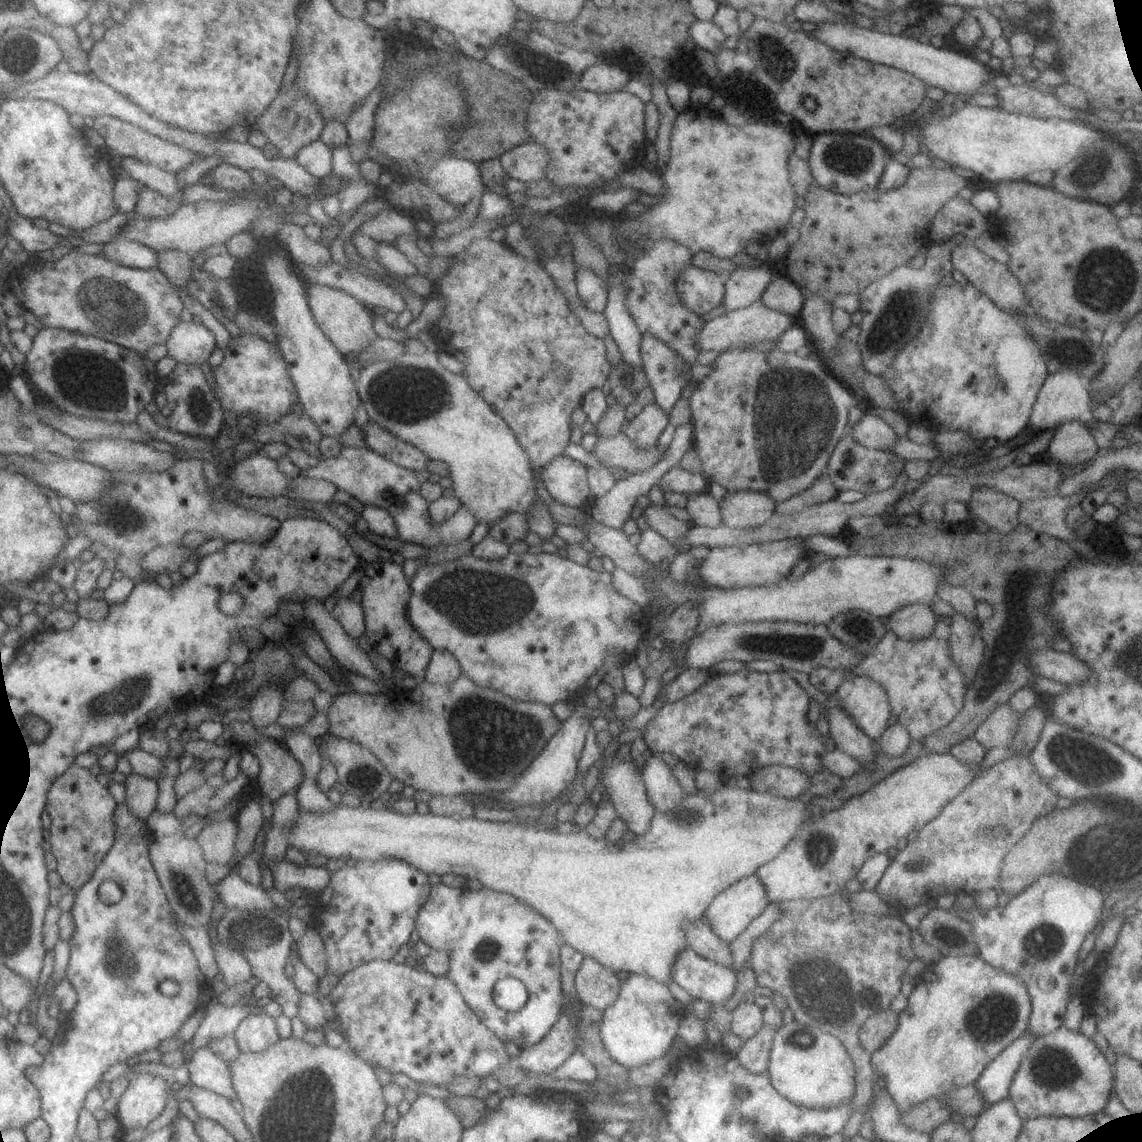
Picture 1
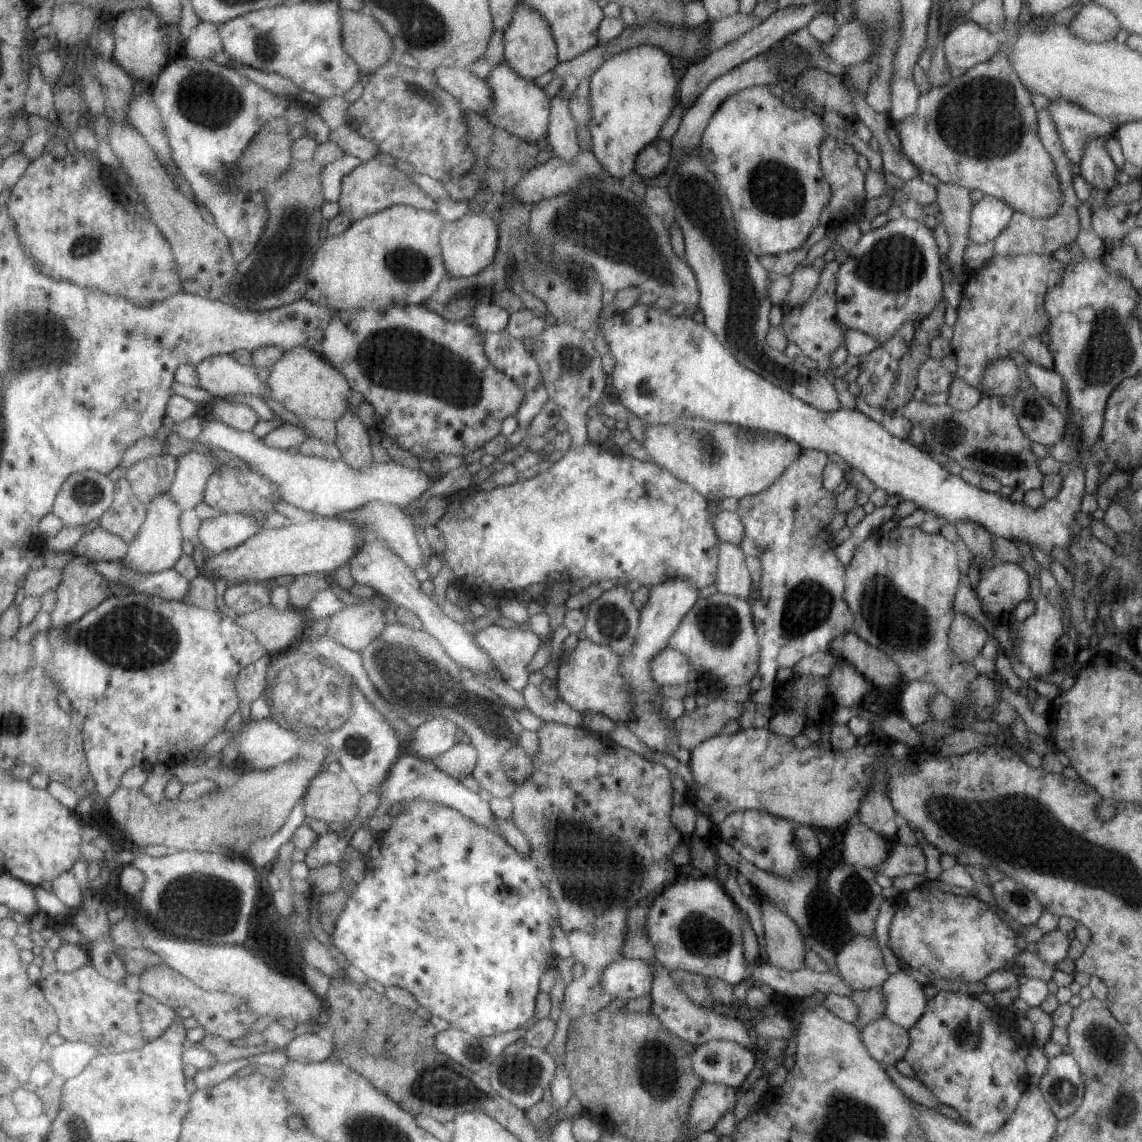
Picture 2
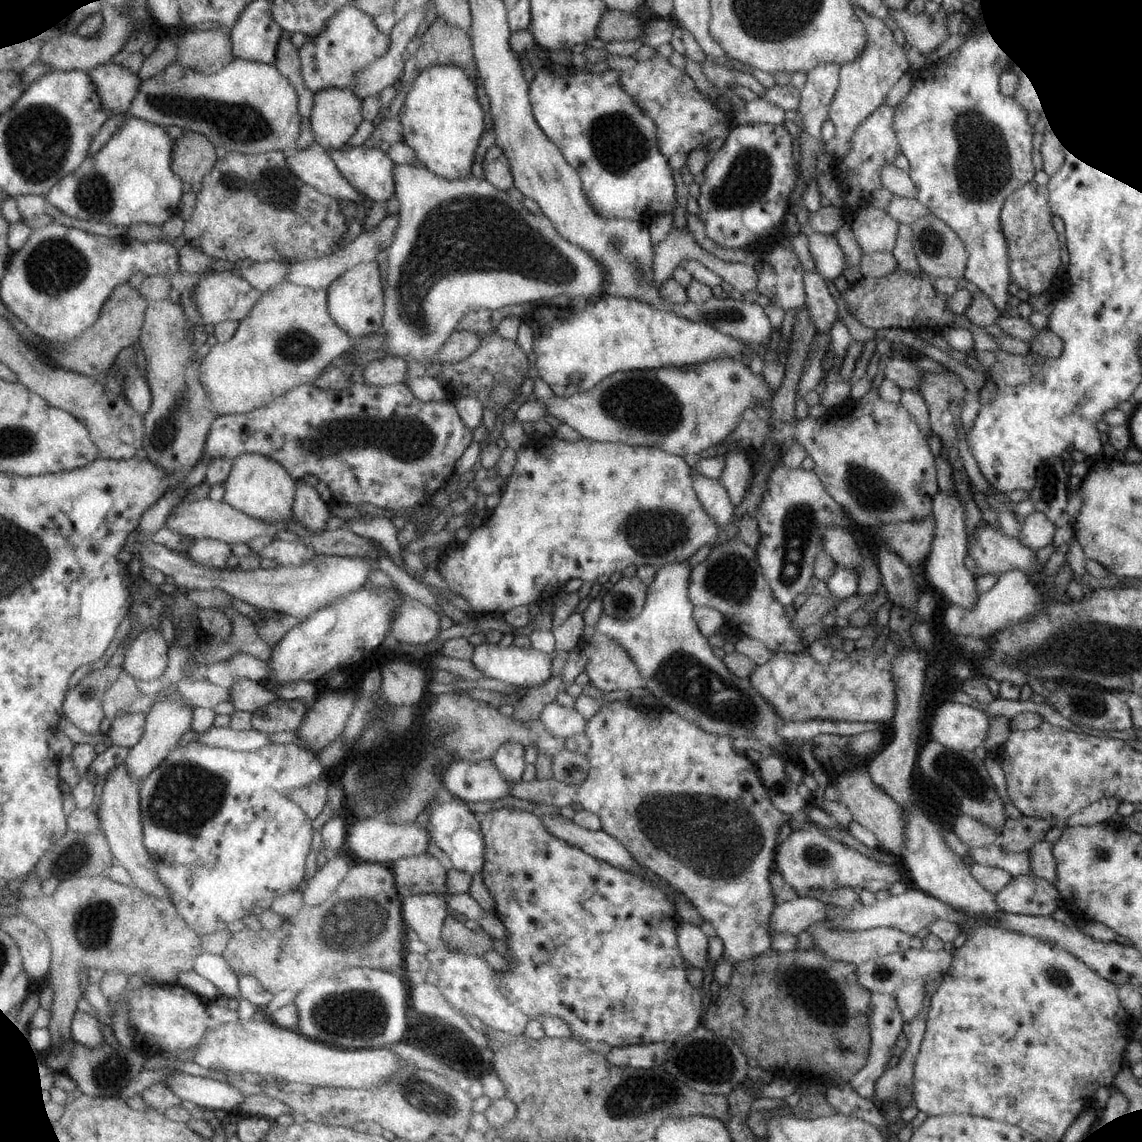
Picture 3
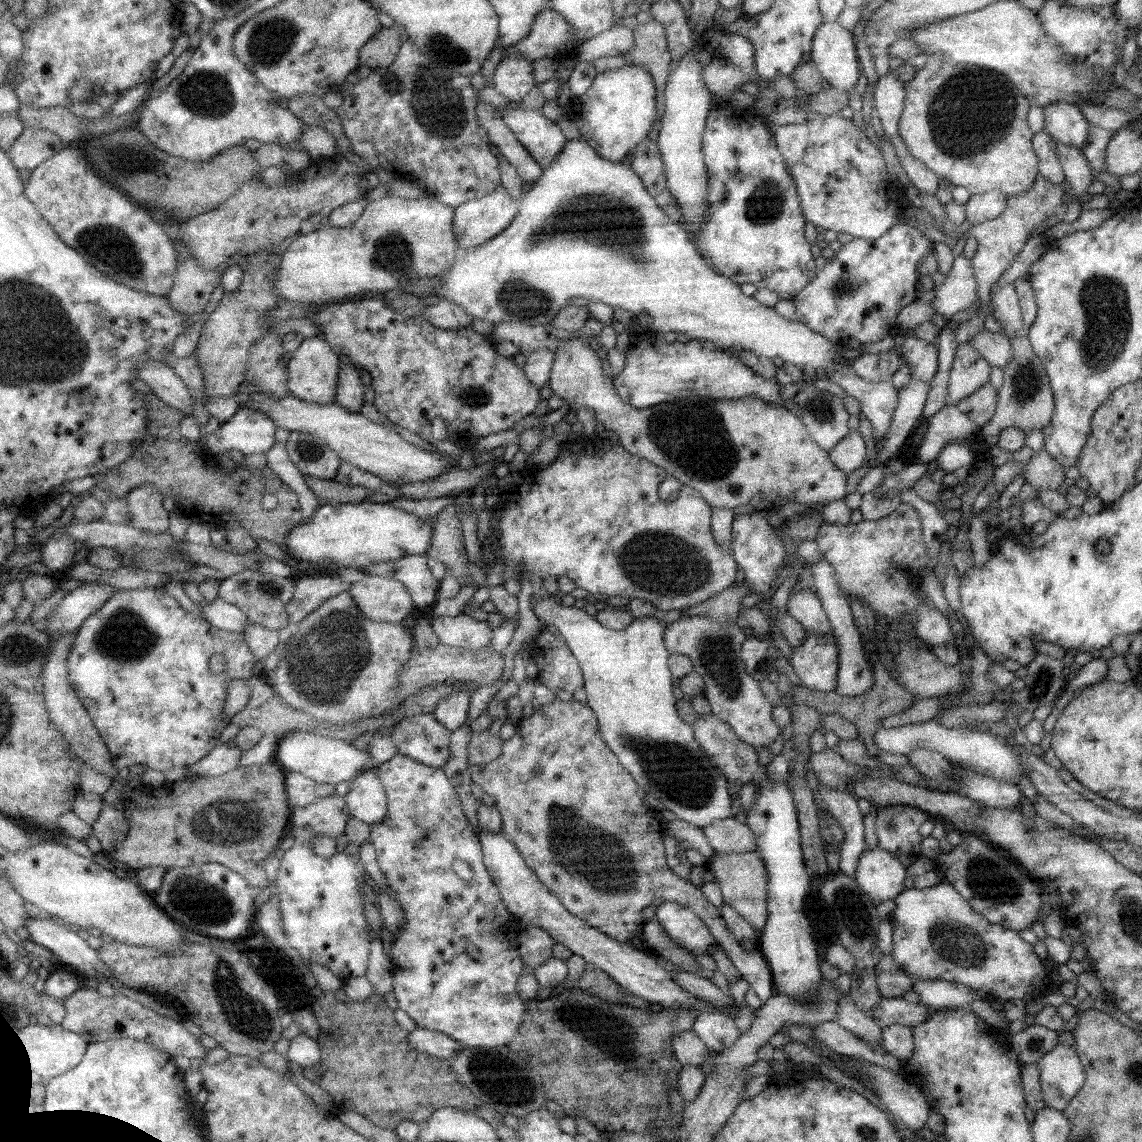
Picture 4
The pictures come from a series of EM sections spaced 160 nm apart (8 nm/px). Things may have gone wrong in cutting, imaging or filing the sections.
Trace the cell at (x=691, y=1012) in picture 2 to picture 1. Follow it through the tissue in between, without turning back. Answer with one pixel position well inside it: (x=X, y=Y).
(x=315, y=157)

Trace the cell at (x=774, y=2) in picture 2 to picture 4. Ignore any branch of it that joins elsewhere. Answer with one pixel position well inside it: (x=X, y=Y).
(x=783, y=38)

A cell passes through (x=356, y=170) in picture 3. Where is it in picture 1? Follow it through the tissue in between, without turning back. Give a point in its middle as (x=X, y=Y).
(x=709, y=982)

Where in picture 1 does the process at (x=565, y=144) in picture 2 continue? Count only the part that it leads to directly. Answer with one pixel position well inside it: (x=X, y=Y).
(x=624, y=903)

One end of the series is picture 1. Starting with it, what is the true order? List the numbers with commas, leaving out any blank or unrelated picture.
1, 4, 3, 2

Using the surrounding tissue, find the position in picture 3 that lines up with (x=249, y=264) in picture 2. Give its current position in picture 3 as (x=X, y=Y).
(x=158, y=406)

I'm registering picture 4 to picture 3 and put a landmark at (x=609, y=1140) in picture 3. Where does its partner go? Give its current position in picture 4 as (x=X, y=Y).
(x=395, y=1113)

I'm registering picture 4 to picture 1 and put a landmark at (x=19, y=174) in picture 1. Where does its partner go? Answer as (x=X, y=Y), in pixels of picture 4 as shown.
(x=1009, y=1091)

